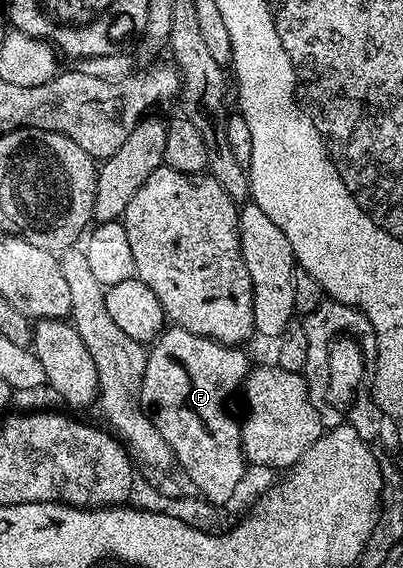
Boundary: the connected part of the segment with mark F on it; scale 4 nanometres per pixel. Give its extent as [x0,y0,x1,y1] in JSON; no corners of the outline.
[140,327,251,507]

